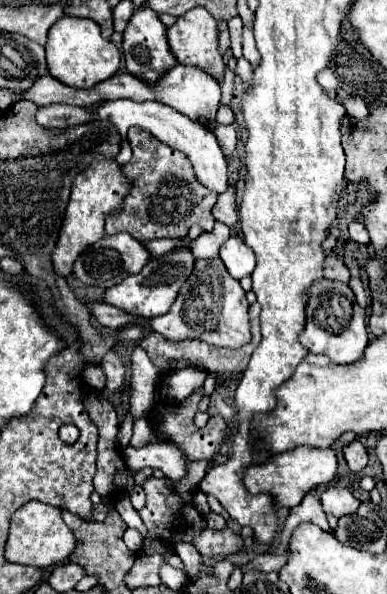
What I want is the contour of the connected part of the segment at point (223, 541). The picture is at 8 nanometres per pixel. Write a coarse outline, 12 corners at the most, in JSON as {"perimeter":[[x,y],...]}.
{"perimeter":[[191,461],[179,485],[147,477],[139,515],[167,547],[231,555],[243,539],[213,531],[193,507],[207,463]]}

